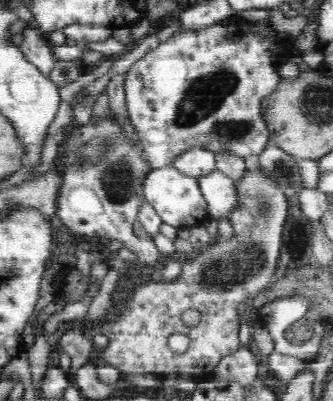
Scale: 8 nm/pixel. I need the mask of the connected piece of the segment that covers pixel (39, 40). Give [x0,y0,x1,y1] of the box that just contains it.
[17,24,58,77]

